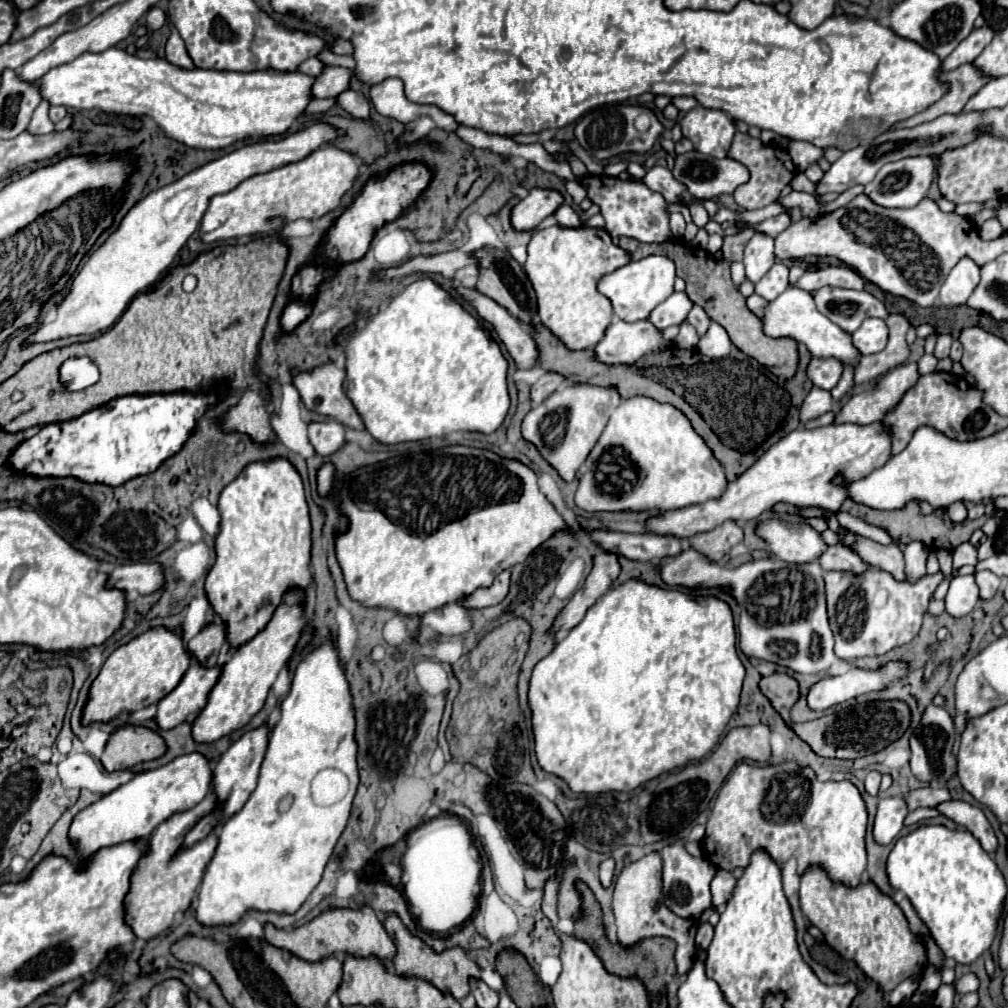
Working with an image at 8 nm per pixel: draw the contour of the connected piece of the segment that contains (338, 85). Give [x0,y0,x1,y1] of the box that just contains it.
[312,67,354,99]

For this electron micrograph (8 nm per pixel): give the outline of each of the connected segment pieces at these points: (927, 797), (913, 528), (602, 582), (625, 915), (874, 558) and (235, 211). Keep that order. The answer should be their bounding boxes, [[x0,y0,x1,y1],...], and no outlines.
[[906,787,950,811],[838,497,972,549],[552,551,620,631],[612,853,698,973],[844,533,904,581],[200,145,358,243]]

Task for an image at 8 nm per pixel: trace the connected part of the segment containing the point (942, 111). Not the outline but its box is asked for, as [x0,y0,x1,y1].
[894,63,990,127]

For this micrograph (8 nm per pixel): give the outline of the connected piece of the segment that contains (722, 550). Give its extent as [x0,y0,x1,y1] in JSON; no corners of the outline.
[688,521,744,561]

